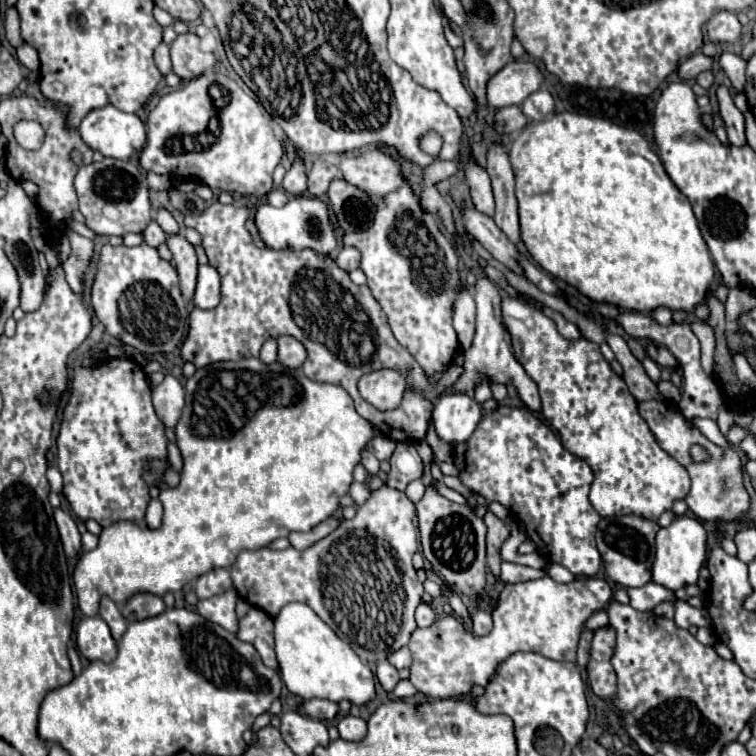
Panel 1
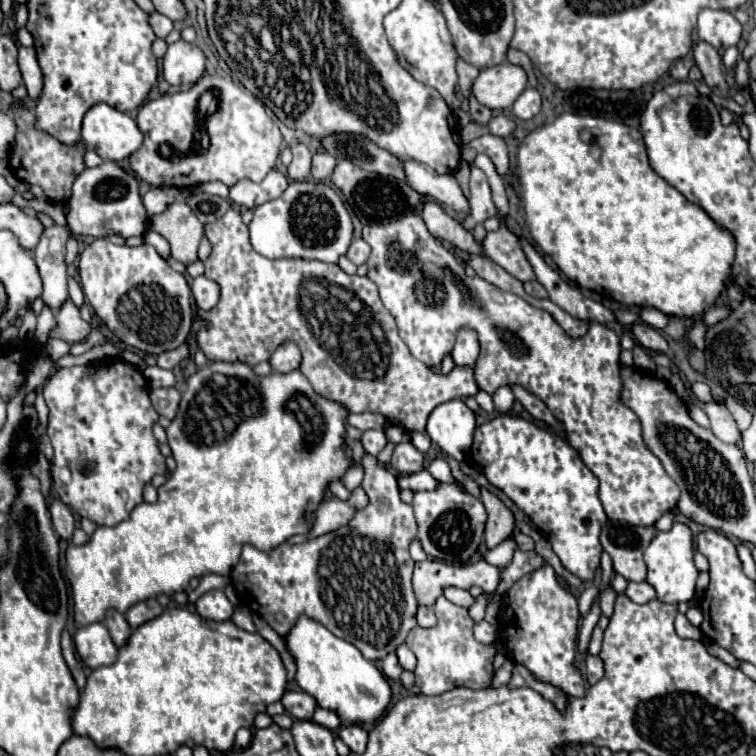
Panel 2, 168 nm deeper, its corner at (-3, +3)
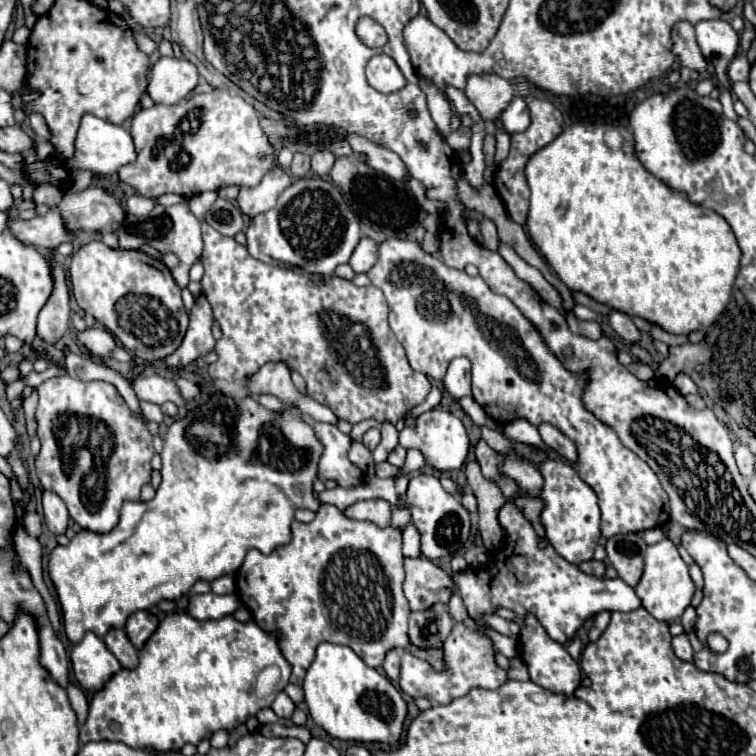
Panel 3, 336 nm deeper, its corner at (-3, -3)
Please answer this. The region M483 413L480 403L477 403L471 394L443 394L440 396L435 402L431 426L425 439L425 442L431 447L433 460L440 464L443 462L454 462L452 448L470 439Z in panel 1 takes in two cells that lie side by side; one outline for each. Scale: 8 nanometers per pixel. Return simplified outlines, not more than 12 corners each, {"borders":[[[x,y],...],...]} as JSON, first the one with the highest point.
{"borders":[[[443,394],[431,426],[454,447],[470,439],[483,413],[471,394]],[[429,427],[425,442],[436,463],[454,462],[453,447],[442,442],[434,427]]]}

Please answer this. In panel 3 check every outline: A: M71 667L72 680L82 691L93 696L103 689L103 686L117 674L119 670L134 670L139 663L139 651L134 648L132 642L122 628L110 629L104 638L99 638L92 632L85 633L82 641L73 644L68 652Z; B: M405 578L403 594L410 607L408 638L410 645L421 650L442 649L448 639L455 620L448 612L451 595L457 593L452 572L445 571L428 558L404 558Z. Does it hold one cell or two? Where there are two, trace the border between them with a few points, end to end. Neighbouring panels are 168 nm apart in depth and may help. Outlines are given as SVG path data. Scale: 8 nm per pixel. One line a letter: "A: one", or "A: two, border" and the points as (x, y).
A: two, border (103, 638), (105, 645), (122, 668)
B: two, border (446, 603), (436, 601), (426, 609), (411, 611)

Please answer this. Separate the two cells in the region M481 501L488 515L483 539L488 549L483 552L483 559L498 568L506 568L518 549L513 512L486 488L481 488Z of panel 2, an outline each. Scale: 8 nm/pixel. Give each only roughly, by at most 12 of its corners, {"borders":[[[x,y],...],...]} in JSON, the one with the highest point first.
{"borders":[[[486,488],[488,515],[483,541],[491,550],[516,532],[514,516]],[[509,539],[483,552],[483,559],[498,568],[512,562],[518,543]]]}

